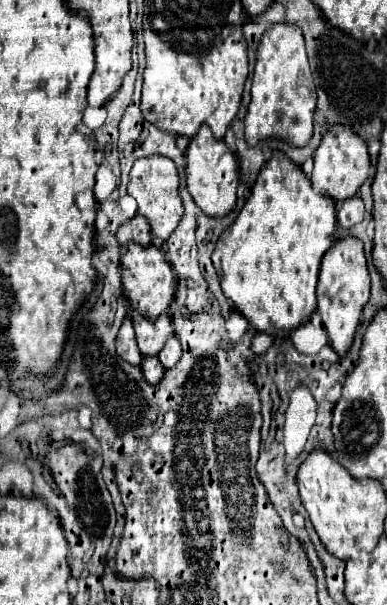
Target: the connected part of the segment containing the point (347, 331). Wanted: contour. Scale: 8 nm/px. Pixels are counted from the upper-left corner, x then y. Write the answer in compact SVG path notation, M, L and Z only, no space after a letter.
M345 237L335 241L321 261L317 283L317 311L323 319L323 327L327 329L329 343L337 353L345 353L353 341L353 333L361 323L361 311L369 301L369 287L371 279L361 239Z

